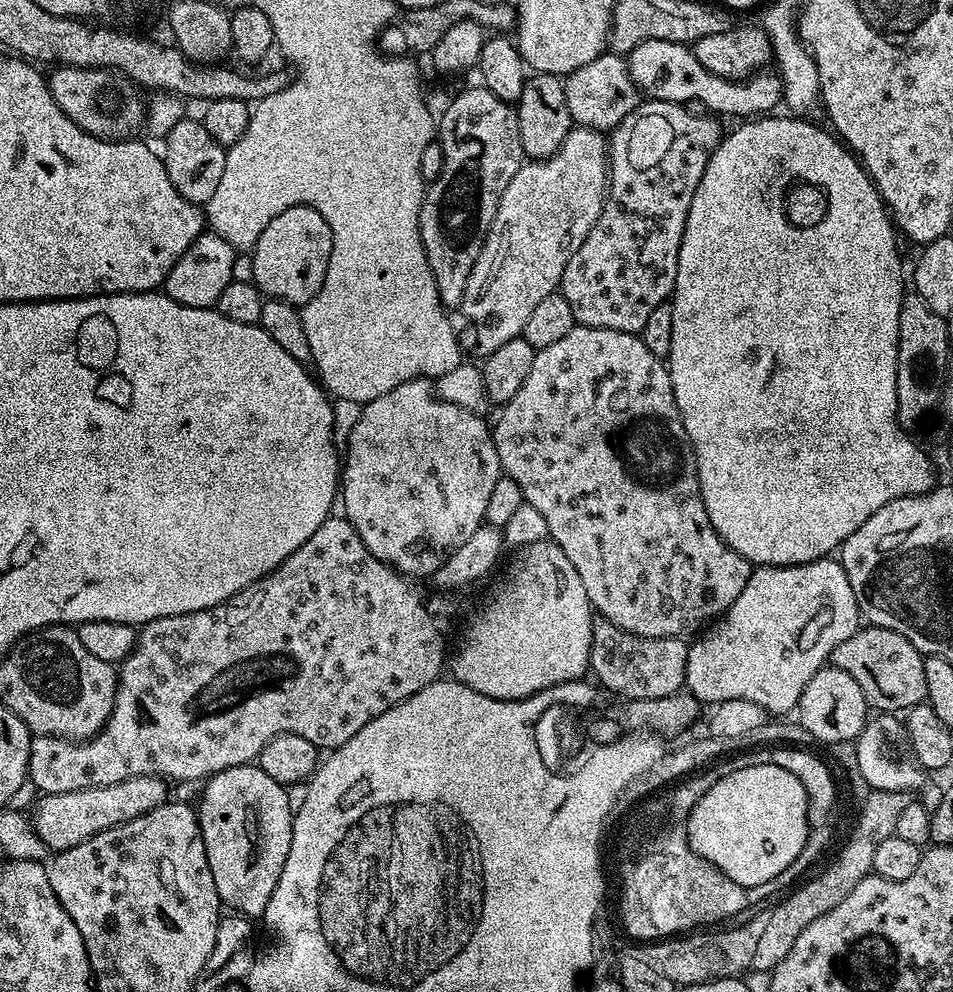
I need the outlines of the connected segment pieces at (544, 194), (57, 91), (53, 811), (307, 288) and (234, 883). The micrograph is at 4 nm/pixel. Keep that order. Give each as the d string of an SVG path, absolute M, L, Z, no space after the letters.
M576 126L554 155L545 160L529 159L521 164L518 174L510 178L510 186L502 190L494 222L484 239L482 254L478 254L478 262L474 262L462 301L462 309L468 315L469 322L476 327L476 344L481 348L481 353L498 350L502 342L510 342L510 338L521 335L538 302L542 302L546 294L559 289L566 262L570 262L578 246L582 246L604 209L604 198L608 191L607 158L605 133Z
M56 66L51 69L47 77L50 94L54 94L54 102L71 118L82 130L100 140L126 140L137 135L136 123L141 123L146 112L146 104L140 95L141 89L133 84L122 72L110 68L66 68Z
M159 776L126 778L114 786L98 786L86 790L70 790L66 794L44 794L39 797L36 809L30 812L32 829L42 838L45 849L53 853L65 852L94 834L130 822L169 799L170 788Z
M290 206L278 214L278 218L270 218L266 230L258 234L256 245L250 250L252 256L252 273L250 279L265 297L285 300L288 304L306 306L322 290L326 270L330 266L330 250L332 249L332 231L326 226L326 218L318 214L310 206Z
M255 763L239 764L207 777L198 799L200 837L206 846L206 858L210 874L214 874L214 886L218 886L220 903L227 907L229 904L233 913L249 918L263 917L270 894L274 894L278 878L282 878L282 866L286 866L286 854L290 854L292 841L293 814L287 806L287 792L285 785L274 782L274 778Z

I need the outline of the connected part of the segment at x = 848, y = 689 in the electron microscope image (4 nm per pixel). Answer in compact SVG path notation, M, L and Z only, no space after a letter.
M831 666L819 668L814 678L806 682L800 695L799 712L798 723L812 735L813 741L821 740L824 746L855 741L870 719L870 709L862 694L862 686L858 686L858 682L854 682L854 678L850 678L850 674L844 670Z

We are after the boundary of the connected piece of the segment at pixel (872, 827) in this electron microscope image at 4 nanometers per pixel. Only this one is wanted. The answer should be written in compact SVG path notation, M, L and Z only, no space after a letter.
M872 790L862 808L854 832L837 852L832 862L812 880L797 885L771 911L767 913L765 932L751 958L751 969L756 972L772 971L790 952L798 934L814 920L838 906L842 899L858 884L862 877L872 872L876 845L895 835L899 815L912 802L907 791Z

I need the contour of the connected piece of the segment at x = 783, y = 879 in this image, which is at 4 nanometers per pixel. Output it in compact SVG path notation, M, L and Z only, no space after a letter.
M778 746L773 750L775 751L770 756L770 762L774 765L782 766L783 769L790 771L790 774L794 774L796 778L803 782L808 796L807 822L809 830L803 852L795 858L786 870L776 875L770 882L764 882L761 886L750 888L748 899L754 904L759 904L760 901L786 887L786 889L793 887L799 881L798 876L817 860L818 856L830 842L830 816L828 812L836 804L836 788L832 774L829 768L818 757L810 752L806 752L810 750L796 746Z

